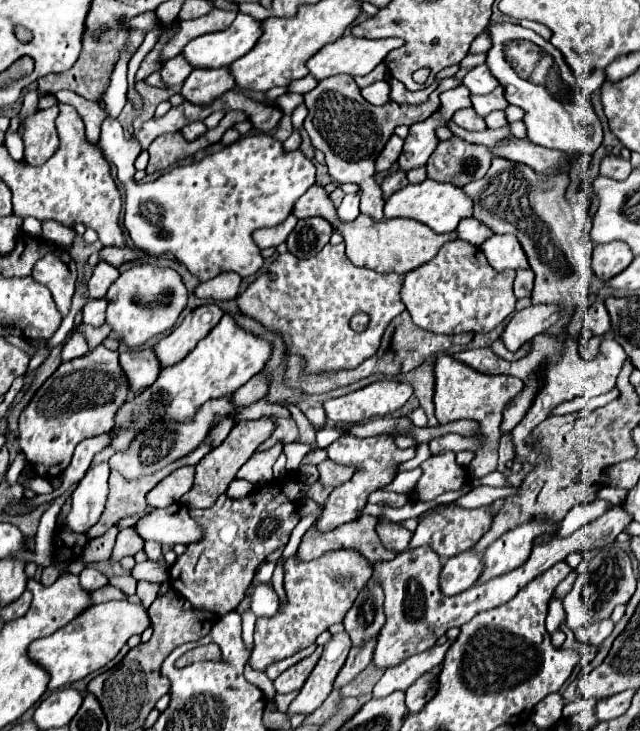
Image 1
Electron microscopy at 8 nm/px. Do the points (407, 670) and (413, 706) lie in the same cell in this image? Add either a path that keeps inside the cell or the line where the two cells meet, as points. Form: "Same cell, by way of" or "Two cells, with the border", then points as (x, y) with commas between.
Two cells, with the border (405, 692), (420, 677), (422, 677), (422, 675), (425, 675), (428, 671), (431, 671), (434, 667), (440, 666)

